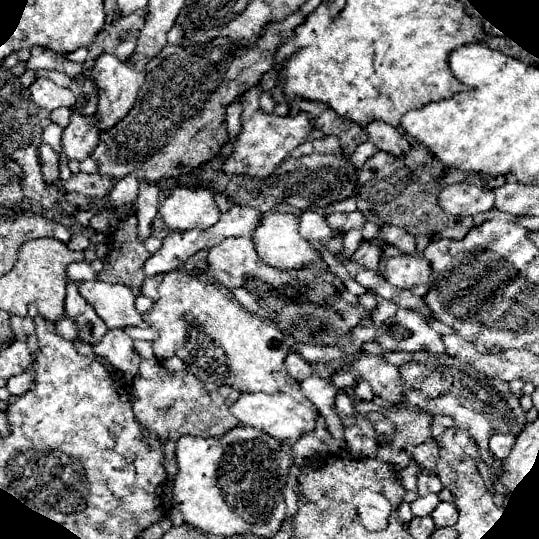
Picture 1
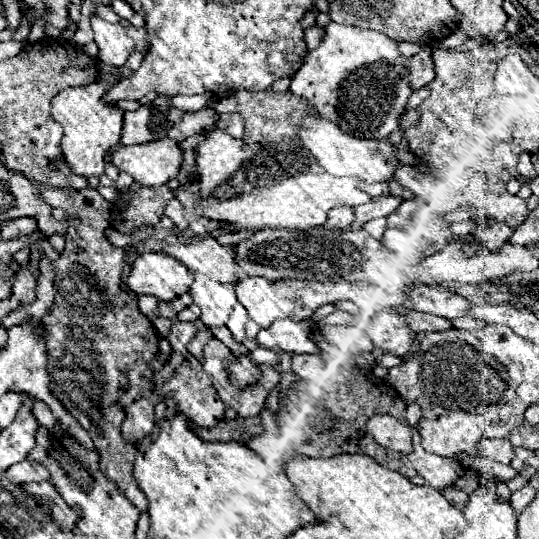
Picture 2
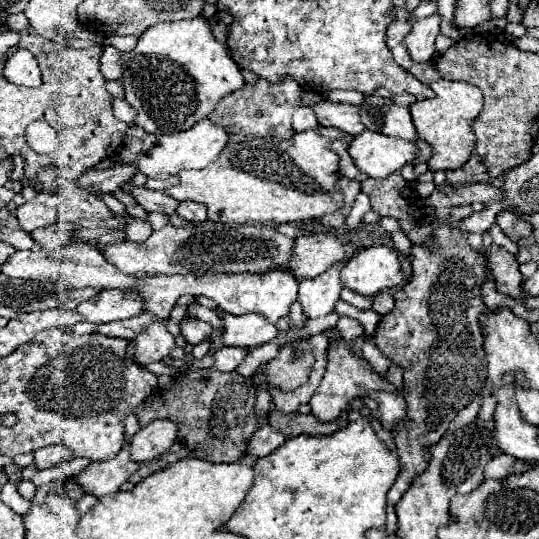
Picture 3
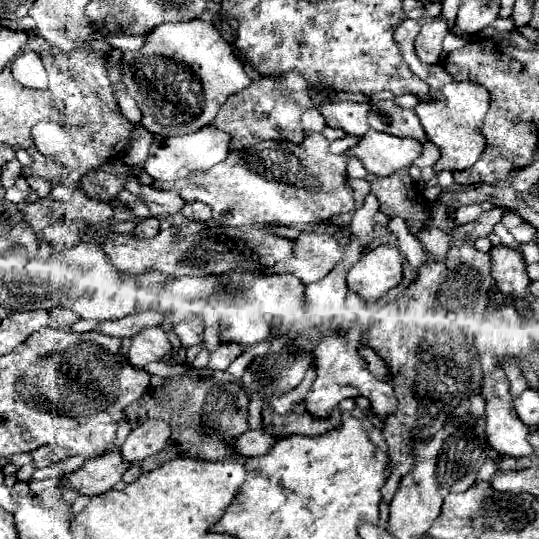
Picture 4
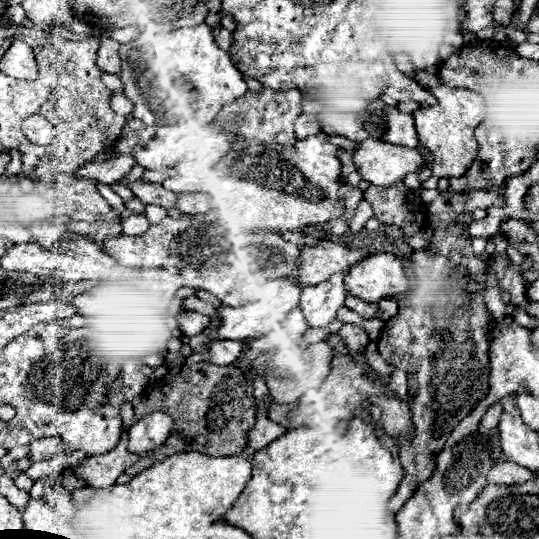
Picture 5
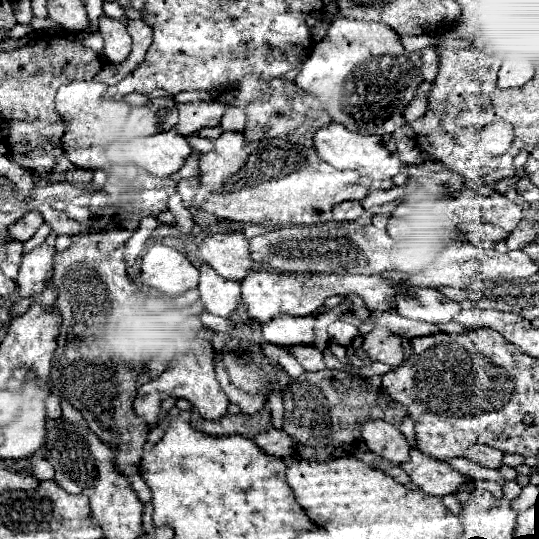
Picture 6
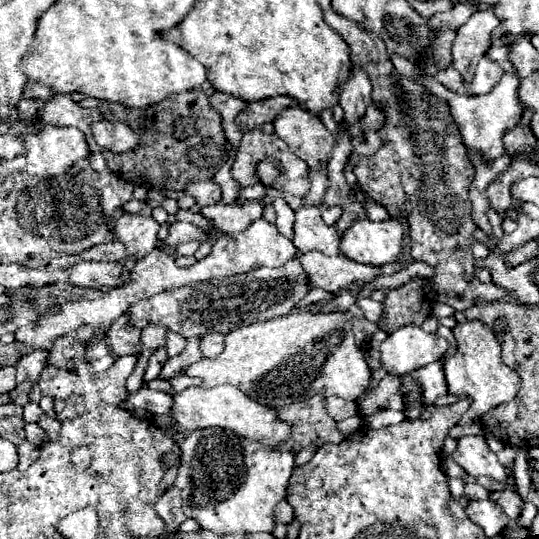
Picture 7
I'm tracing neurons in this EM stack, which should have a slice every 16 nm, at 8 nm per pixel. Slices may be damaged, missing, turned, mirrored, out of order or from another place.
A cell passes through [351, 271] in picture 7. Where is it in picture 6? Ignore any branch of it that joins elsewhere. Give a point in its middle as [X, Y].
[229, 254]

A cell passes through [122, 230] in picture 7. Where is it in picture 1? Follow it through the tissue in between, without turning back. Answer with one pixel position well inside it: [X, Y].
[405, 271]

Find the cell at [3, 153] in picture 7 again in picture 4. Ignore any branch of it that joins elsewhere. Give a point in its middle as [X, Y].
[48, 455]

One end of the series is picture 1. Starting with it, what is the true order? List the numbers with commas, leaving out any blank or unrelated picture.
1, 4, 6, 3, 5, 2, 7

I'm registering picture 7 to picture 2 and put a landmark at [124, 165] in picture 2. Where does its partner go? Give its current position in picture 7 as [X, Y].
[433, 341]

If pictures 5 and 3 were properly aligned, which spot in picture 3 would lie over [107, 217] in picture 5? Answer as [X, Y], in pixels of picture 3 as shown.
[110, 224]

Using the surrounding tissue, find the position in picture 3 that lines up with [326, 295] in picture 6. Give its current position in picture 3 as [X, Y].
[212, 295]

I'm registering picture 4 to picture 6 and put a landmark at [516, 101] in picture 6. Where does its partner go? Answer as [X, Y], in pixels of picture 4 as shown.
[29, 102]

